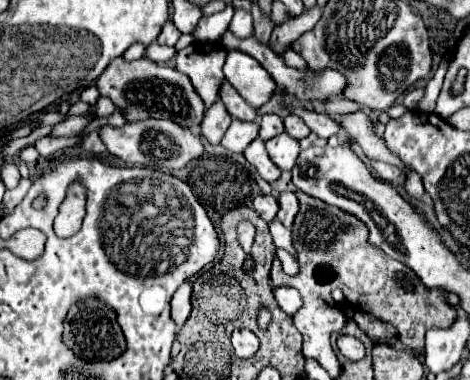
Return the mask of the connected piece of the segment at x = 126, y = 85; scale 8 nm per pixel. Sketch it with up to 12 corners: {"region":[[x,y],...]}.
{"region":[[146,57],[114,59],[96,79],[128,121],[198,127],[190,79]]}

